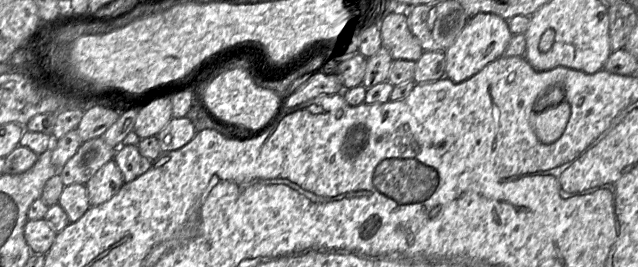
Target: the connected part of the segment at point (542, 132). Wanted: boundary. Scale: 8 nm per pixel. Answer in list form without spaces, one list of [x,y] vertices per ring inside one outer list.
[[[565,101],[539,114],[532,110],[533,143],[549,145],[556,142],[565,131],[569,116],[570,107]]]

